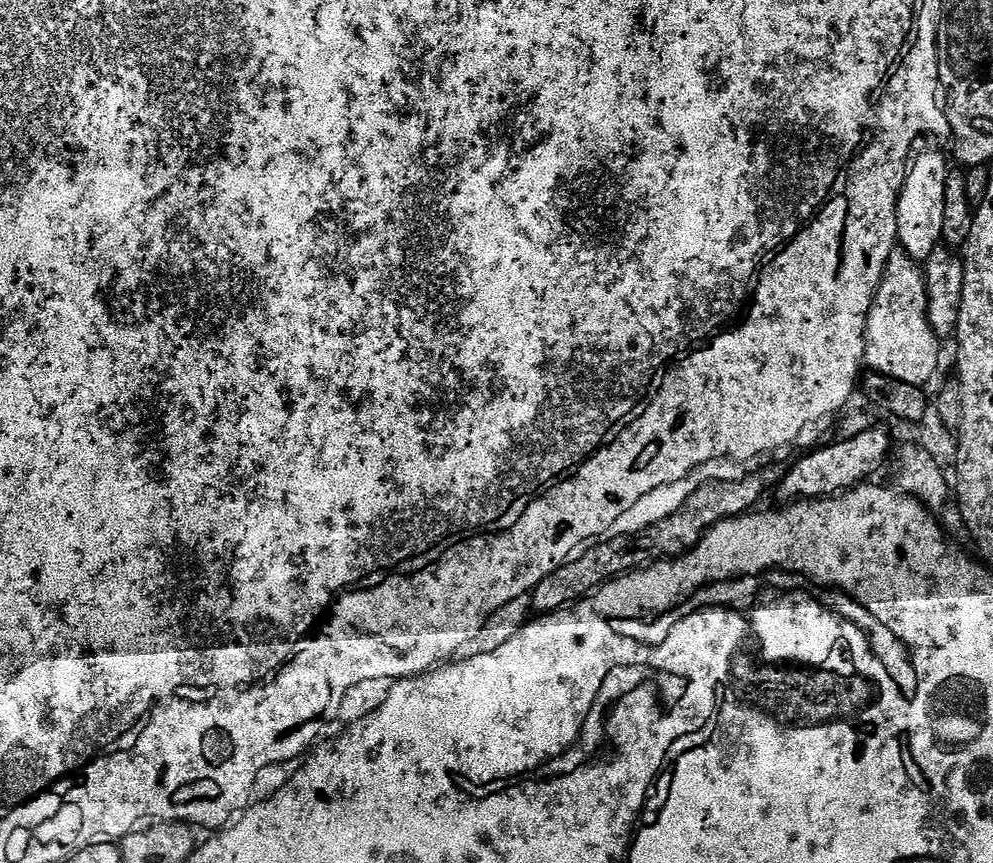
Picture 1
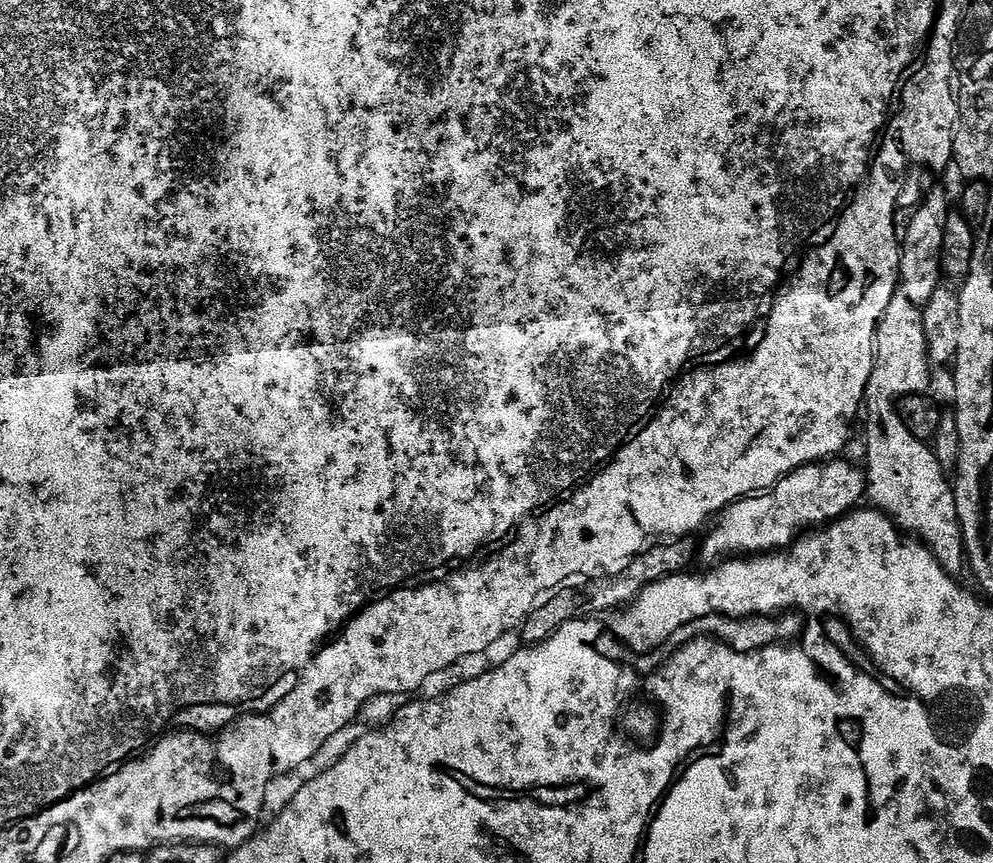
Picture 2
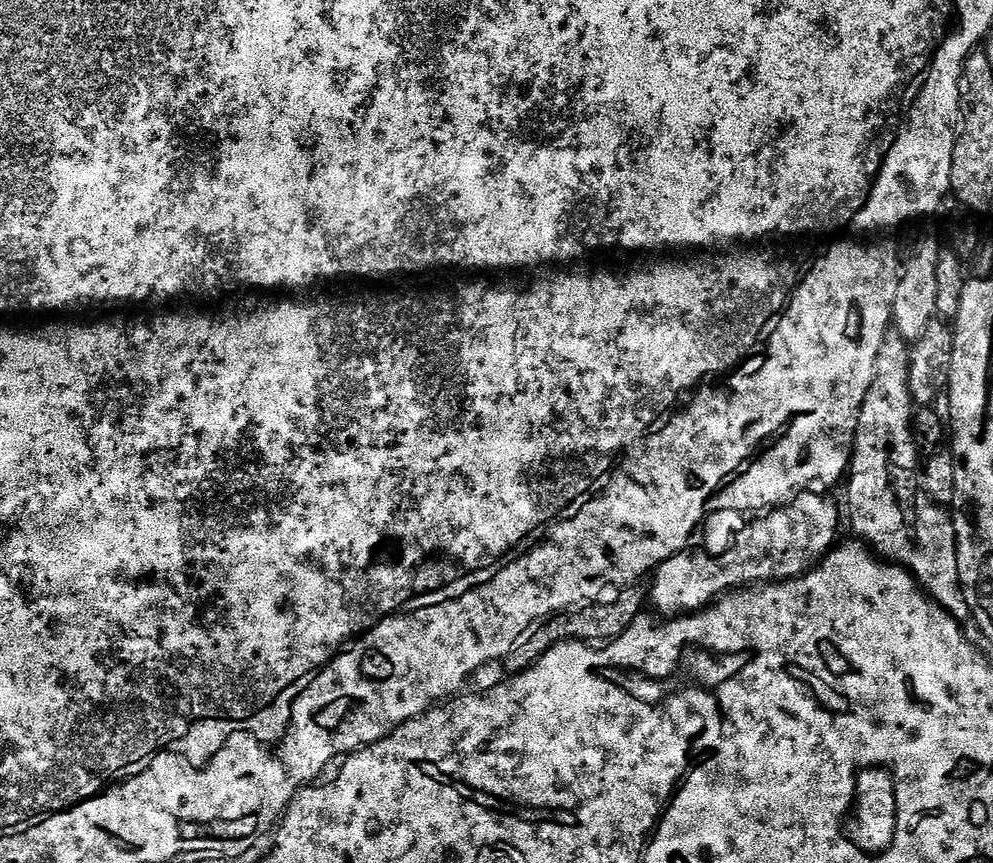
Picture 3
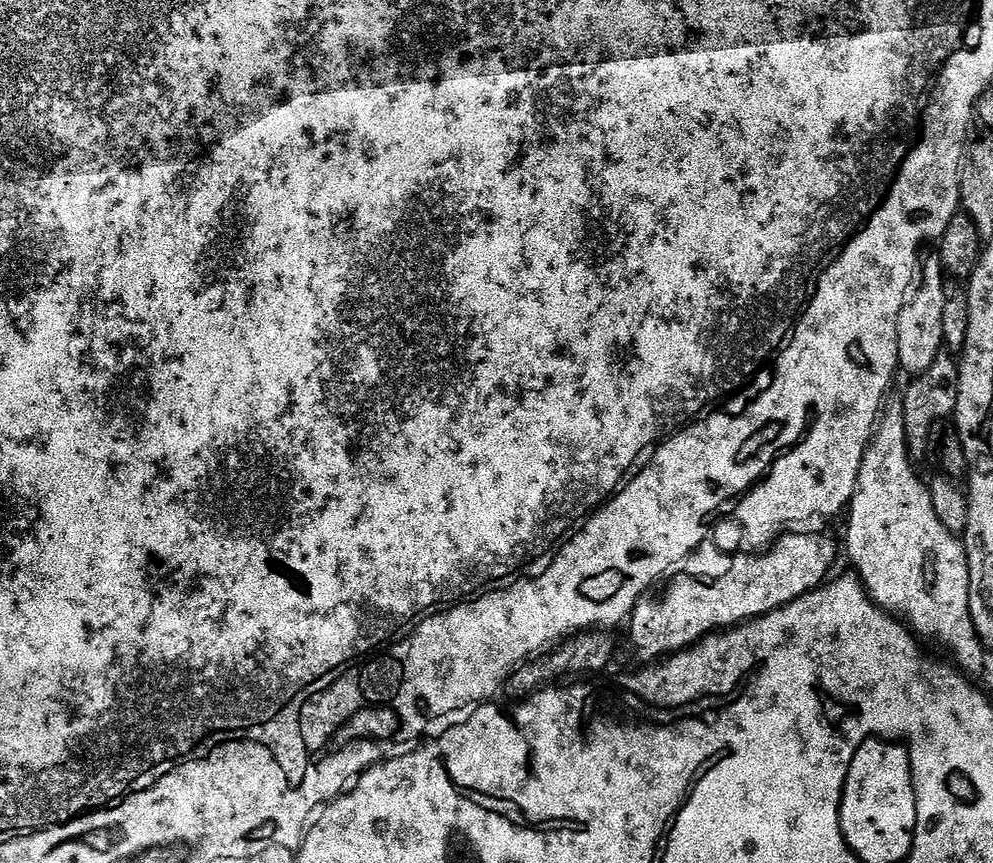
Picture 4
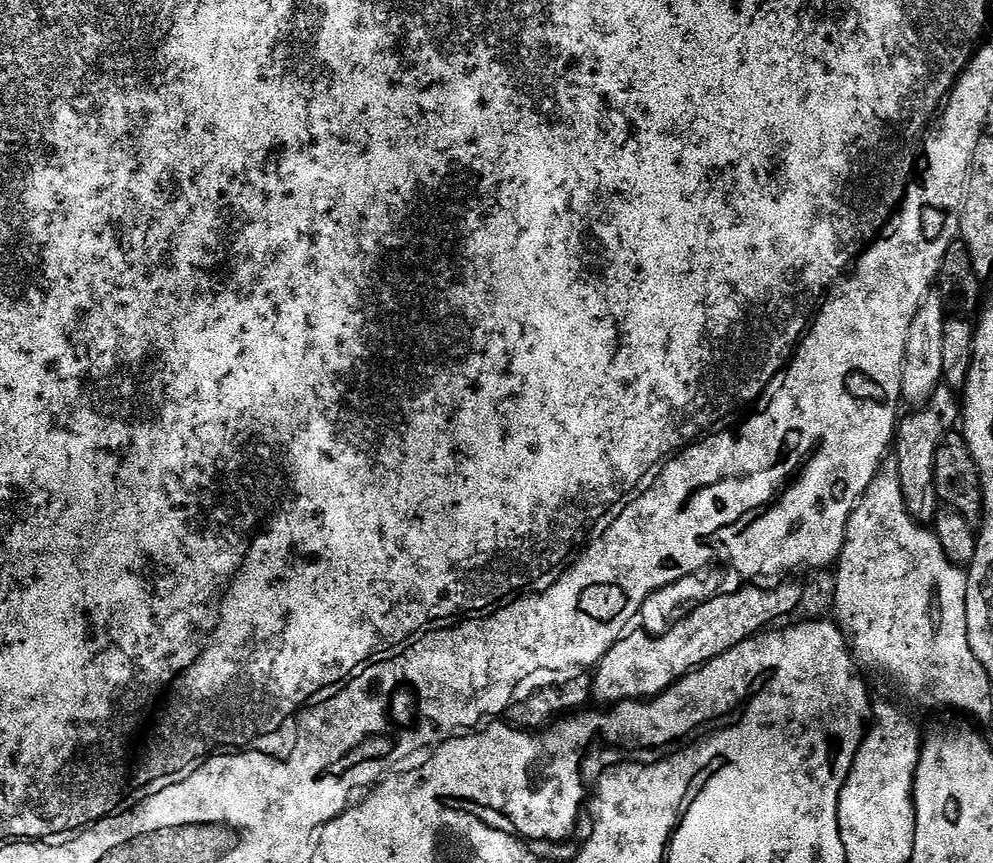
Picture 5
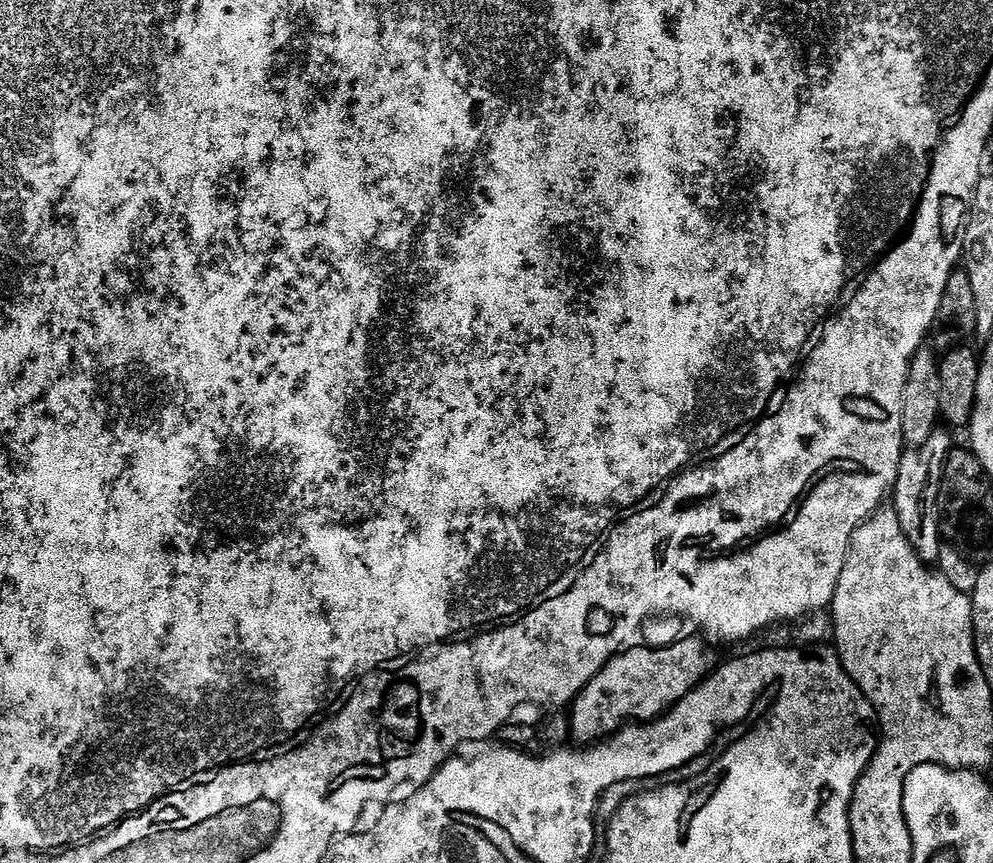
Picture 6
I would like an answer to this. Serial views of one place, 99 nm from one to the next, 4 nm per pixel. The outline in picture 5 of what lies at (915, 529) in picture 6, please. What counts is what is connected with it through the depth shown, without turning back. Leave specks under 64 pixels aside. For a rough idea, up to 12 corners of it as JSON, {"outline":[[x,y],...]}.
{"outline":[[935,388],[896,426],[894,467],[917,522],[938,511],[934,458],[957,427],[953,389]]}

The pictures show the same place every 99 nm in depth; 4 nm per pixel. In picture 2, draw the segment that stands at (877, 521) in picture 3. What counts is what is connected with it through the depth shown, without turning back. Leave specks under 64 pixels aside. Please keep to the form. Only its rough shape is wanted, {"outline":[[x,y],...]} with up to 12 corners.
{"outline":[[898,294],[876,331],[866,496],[956,578],[953,481],[898,407],[929,391],[921,305]]}

